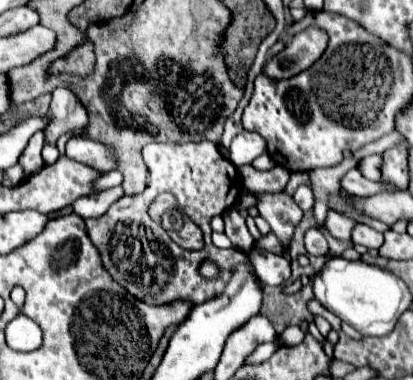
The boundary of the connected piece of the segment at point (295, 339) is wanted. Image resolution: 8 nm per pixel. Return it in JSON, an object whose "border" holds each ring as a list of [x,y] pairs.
{"border":[[[290,325],[283,333],[280,334],[279,340],[282,345],[298,345],[304,340],[305,332],[300,328],[300,326]]]}

